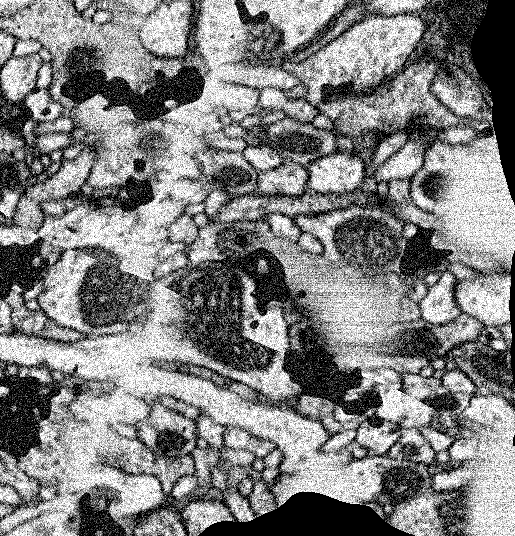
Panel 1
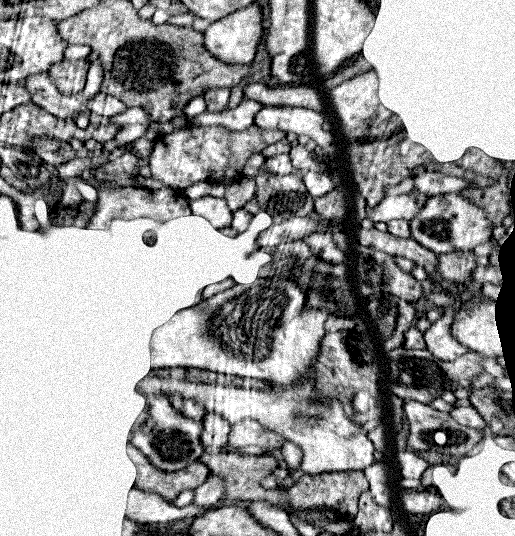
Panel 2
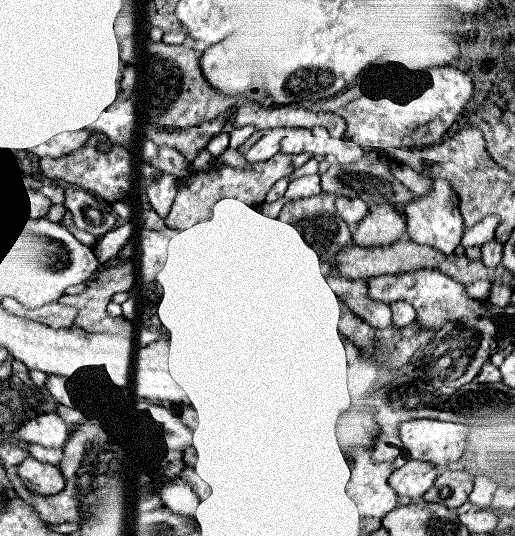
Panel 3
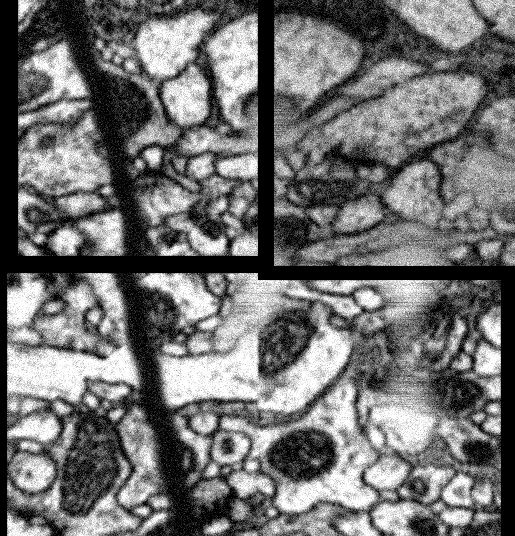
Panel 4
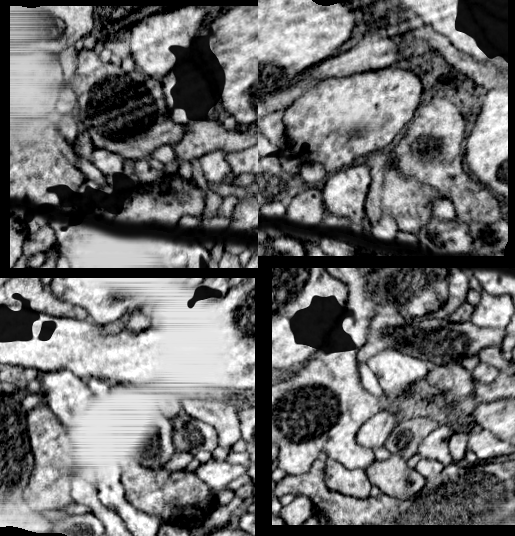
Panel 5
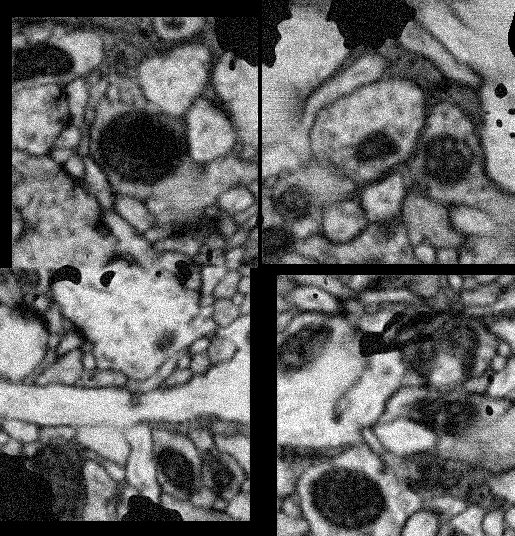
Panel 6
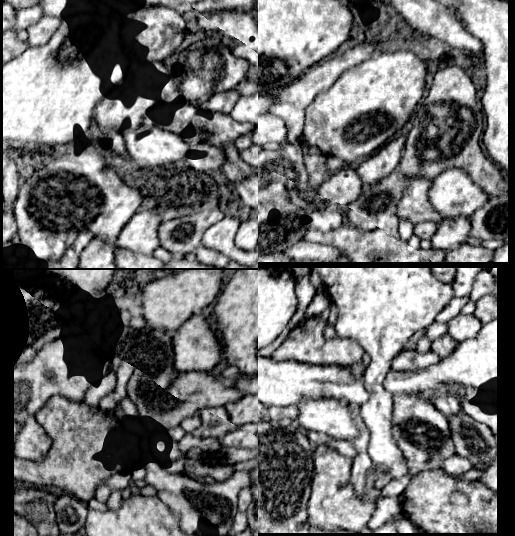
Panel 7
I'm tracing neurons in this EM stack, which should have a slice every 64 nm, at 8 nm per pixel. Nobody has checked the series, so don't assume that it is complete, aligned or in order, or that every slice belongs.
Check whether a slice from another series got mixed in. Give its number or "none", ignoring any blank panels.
none

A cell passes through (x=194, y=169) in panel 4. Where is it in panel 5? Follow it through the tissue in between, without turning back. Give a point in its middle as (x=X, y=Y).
(x=215, y=168)

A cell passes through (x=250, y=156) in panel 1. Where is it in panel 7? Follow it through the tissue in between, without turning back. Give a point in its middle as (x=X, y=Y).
(x=327, y=220)

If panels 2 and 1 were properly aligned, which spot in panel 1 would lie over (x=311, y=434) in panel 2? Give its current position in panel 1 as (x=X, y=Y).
(x=292, y=443)

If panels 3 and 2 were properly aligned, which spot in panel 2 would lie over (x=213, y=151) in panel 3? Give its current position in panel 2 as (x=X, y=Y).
(x=187, y=114)

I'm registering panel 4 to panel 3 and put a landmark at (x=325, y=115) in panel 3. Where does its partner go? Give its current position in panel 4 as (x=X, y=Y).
(x=290, y=147)

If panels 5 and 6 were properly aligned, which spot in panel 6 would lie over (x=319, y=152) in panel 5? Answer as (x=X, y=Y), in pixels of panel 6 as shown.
(x=347, y=165)

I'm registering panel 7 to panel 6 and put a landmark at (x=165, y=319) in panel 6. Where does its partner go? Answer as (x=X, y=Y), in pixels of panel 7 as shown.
(x=406, y=295)

